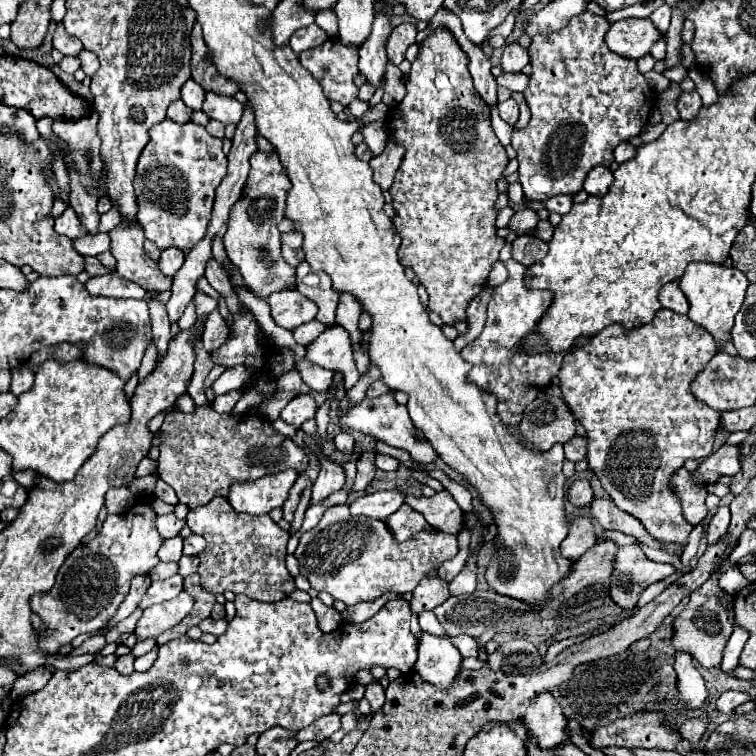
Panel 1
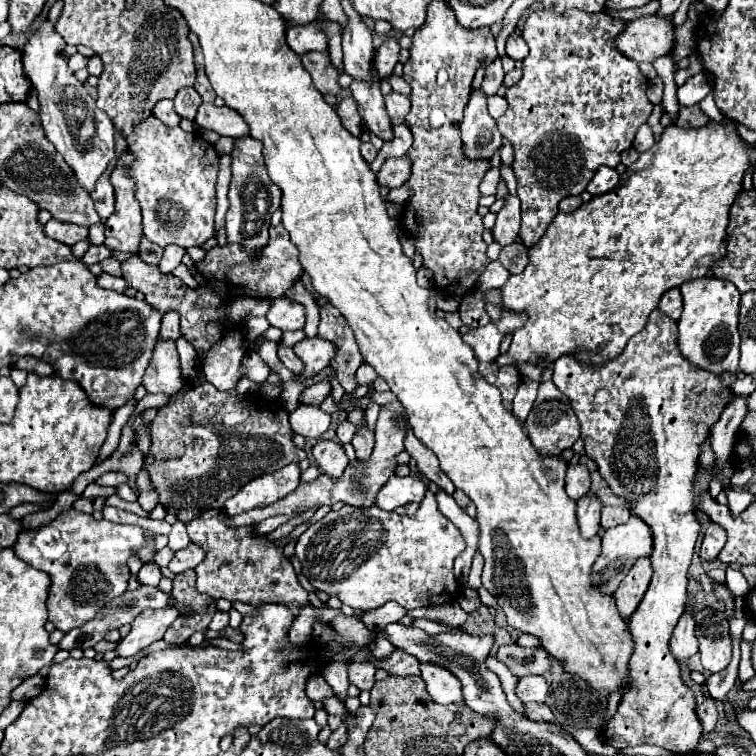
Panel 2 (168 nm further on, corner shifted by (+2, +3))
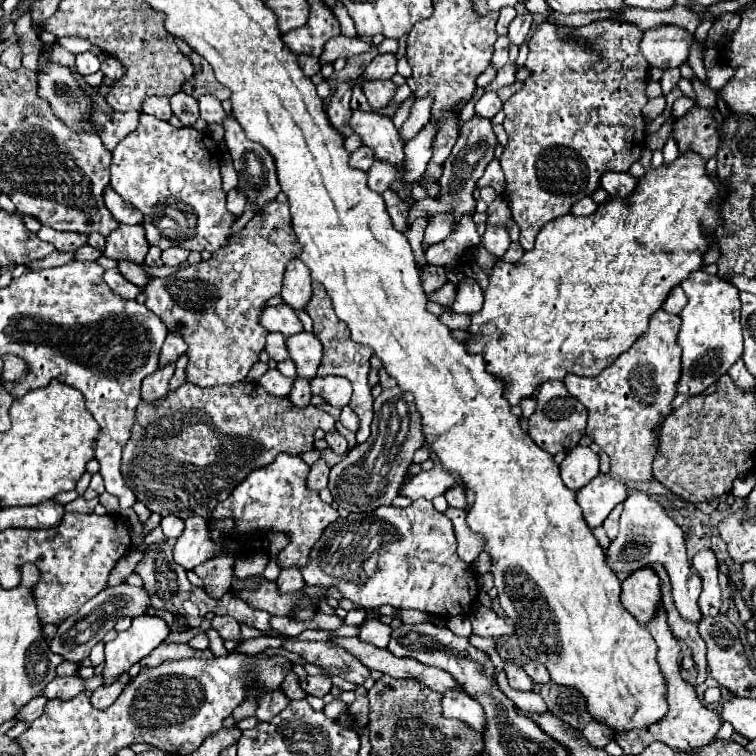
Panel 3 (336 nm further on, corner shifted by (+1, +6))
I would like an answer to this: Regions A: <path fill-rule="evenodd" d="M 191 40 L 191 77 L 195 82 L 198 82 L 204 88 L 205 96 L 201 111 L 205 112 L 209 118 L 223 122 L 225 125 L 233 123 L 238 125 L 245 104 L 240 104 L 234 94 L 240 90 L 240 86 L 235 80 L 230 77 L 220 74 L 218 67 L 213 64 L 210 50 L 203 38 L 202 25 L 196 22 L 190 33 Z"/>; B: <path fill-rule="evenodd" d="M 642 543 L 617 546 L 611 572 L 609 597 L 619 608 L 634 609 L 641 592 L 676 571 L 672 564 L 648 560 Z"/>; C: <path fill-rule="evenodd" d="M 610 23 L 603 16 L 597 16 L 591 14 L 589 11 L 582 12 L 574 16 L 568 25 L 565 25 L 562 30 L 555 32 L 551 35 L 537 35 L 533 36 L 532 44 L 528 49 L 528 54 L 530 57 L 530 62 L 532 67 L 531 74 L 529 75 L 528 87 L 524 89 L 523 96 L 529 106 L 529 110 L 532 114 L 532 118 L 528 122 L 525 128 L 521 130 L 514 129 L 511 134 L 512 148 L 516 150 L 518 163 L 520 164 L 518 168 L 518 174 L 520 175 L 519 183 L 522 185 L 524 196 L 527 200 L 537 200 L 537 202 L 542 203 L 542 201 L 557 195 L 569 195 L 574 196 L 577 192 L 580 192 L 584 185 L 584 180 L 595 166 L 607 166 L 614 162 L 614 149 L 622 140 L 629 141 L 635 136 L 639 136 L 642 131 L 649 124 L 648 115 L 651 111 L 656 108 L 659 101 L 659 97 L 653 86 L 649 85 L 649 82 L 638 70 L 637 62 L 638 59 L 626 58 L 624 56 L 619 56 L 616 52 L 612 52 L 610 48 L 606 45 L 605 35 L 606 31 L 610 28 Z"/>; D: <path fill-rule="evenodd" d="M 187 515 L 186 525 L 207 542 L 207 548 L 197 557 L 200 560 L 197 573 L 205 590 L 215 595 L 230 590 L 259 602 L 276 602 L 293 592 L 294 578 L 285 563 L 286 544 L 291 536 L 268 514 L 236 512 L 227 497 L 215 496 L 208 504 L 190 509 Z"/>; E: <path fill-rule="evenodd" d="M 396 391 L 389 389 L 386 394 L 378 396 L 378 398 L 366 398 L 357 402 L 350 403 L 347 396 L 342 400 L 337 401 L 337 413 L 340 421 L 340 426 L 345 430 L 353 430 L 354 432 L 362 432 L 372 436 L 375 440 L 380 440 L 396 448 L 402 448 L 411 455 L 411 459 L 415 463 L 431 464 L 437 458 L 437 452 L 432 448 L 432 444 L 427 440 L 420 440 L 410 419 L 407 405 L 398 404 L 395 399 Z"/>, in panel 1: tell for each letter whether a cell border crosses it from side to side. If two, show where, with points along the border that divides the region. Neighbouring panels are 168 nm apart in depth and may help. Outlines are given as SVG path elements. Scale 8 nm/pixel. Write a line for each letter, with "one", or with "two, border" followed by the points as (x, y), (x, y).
A: two, border (205, 91), (212, 90), (233, 97)
B: one
C: one
D: one
E: one

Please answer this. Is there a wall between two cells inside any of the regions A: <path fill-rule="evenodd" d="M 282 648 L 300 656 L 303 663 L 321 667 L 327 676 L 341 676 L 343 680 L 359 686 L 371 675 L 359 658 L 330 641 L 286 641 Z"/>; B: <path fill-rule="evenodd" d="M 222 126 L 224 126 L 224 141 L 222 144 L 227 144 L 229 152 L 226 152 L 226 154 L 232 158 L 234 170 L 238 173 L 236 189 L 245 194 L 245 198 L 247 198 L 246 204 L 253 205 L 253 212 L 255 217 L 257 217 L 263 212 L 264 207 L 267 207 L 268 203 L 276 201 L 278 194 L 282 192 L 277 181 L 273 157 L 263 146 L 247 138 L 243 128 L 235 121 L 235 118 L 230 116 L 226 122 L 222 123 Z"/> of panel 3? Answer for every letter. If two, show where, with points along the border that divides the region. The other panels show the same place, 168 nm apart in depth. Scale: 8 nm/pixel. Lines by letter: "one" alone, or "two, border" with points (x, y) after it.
A: one
B: one

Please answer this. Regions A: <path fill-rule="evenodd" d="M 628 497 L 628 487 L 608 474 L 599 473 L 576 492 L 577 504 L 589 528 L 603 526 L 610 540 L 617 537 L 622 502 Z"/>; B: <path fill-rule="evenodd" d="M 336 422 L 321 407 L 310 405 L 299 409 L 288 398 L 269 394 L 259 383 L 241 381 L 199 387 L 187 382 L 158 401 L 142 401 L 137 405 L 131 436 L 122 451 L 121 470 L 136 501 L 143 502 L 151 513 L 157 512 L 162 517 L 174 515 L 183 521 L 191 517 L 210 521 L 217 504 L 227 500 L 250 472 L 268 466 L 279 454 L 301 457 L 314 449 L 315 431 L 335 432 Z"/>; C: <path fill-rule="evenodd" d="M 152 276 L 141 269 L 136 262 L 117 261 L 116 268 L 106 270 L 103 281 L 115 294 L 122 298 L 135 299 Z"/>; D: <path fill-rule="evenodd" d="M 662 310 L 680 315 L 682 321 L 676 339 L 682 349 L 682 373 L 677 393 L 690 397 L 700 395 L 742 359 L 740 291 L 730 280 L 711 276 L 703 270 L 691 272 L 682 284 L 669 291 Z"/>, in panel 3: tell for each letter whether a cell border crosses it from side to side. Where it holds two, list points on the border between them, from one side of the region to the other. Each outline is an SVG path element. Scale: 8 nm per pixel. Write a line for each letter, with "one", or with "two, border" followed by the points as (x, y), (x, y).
A: two, border (621, 503), (606, 516), (602, 525)
B: one
C: two, border (115, 268), (127, 279), (140, 289)
D: two, border (680, 285), (687, 298), (687, 303), (682, 308), (680, 314)

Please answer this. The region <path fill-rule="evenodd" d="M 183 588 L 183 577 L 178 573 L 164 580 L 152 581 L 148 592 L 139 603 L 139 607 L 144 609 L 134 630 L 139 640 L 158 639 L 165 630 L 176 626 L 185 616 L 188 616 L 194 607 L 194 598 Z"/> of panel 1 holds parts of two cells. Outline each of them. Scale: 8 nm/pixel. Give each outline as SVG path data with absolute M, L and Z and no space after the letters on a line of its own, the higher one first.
M178 573L164 580L152 581L148 592L146 592L143 600L139 603L139 607L145 609L153 606L153 604L172 600L182 592L183 588L183 577Z
M182 589L182 592L172 600L165 600L163 603L145 608L134 632L139 640L158 639L165 630L176 626L188 616L192 607L194 607L194 598Z

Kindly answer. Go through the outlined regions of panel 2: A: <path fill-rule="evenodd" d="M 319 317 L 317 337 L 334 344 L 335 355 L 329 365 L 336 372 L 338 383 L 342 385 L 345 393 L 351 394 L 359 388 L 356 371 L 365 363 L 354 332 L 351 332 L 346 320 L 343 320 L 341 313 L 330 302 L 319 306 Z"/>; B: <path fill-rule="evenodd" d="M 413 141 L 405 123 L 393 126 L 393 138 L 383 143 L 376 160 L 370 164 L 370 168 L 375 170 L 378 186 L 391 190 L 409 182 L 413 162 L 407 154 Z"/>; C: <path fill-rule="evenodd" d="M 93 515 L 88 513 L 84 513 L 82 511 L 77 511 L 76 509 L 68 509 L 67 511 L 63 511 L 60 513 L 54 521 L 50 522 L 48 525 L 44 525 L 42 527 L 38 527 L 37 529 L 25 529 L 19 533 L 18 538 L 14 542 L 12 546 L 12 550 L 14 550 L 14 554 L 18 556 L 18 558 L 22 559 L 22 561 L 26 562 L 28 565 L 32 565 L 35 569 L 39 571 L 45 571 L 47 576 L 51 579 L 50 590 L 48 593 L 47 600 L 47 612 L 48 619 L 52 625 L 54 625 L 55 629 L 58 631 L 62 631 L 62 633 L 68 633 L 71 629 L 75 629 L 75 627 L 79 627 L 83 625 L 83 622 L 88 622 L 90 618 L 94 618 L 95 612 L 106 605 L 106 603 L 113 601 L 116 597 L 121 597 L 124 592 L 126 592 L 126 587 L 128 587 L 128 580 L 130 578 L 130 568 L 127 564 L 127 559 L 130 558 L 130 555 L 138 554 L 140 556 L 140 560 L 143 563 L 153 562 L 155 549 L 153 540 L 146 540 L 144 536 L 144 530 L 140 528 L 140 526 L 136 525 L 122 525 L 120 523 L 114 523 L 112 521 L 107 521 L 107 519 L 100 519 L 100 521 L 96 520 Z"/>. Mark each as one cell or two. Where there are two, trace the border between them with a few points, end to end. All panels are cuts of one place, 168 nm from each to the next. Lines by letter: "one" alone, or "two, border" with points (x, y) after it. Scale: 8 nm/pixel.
A: one
B: two, border (406, 154), (388, 156), (377, 170)
C: one

